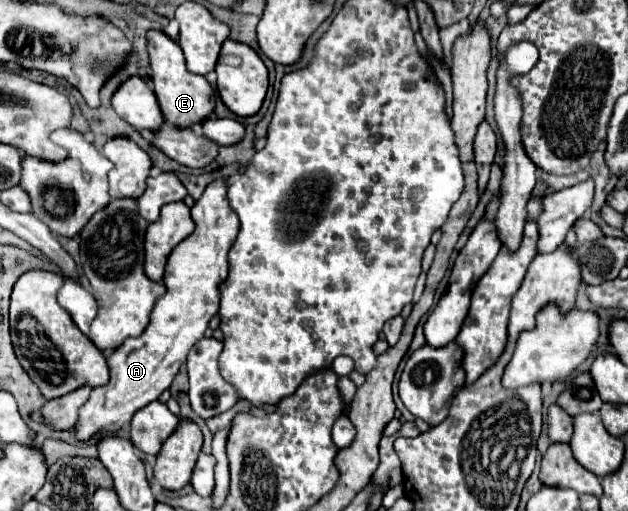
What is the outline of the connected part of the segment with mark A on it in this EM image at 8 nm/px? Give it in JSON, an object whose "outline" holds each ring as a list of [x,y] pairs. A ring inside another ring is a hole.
{"outline":[[[224,180],[212,182],[204,190],[202,198],[192,208],[192,220],[196,230],[168,256],[162,280],[166,294],[154,304],[148,328],[140,338],[128,338],[120,348],[106,356],[106,364],[110,368],[110,382],[106,386],[98,386],[94,390],[82,386],[74,394],[54,398],[40,408],[52,430],[70,430],[74,426],[78,442],[88,442],[96,434],[114,434],[130,424],[136,410],[156,400],[172,384],[180,366],[186,362],[190,348],[204,336],[208,322],[218,312],[218,288],[228,276],[228,250],[236,238],[238,222],[236,214],[232,214],[232,208],[228,206]]]}

